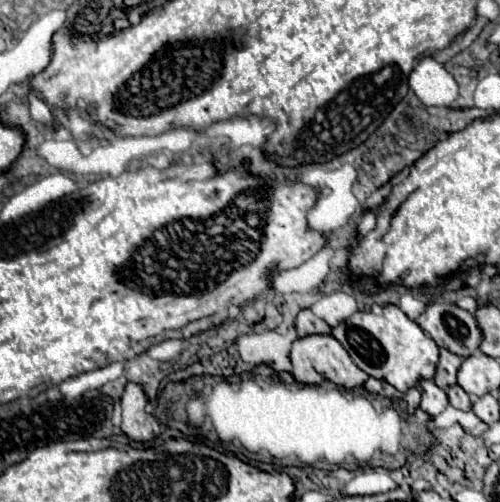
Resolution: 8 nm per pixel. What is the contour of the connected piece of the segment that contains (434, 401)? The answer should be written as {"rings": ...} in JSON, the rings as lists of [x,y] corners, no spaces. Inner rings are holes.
{"rings":[[[419,380],[419,392],[421,392],[421,408],[431,414],[437,416],[445,410],[447,406],[447,394],[433,382],[433,380]]]}

